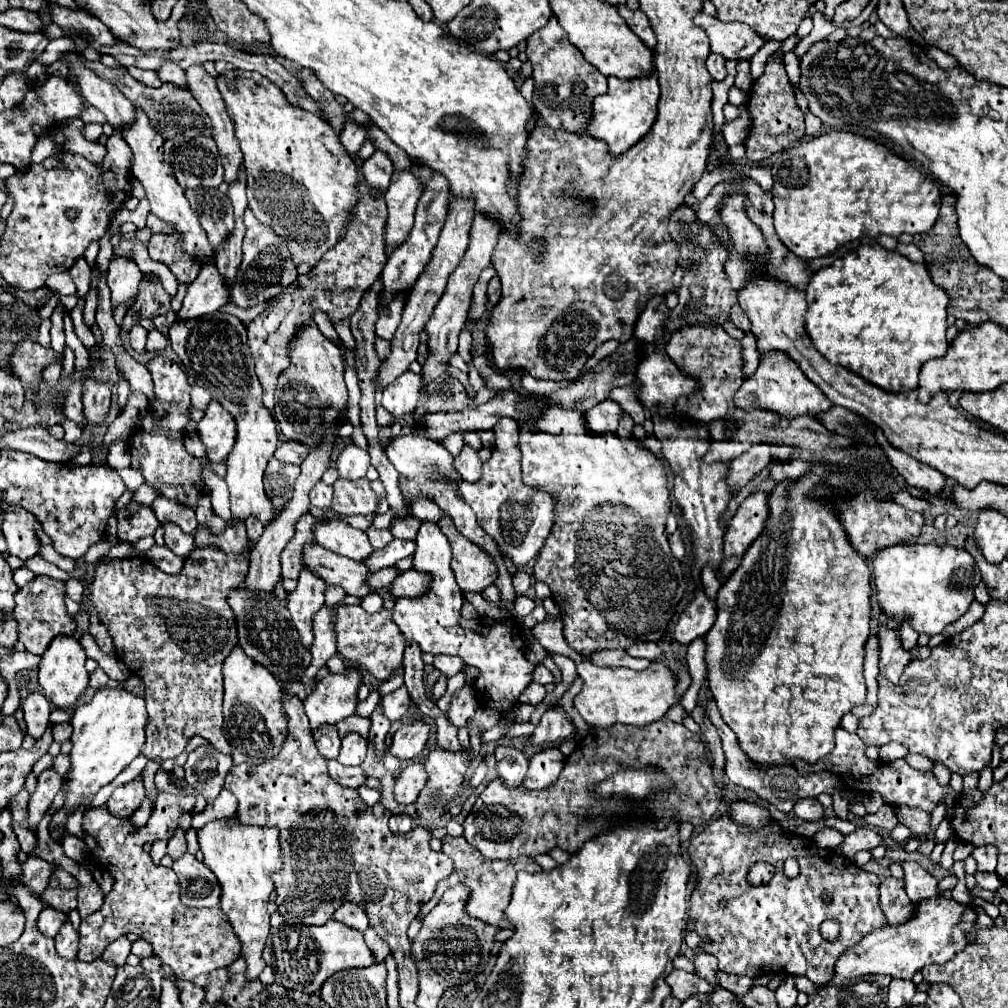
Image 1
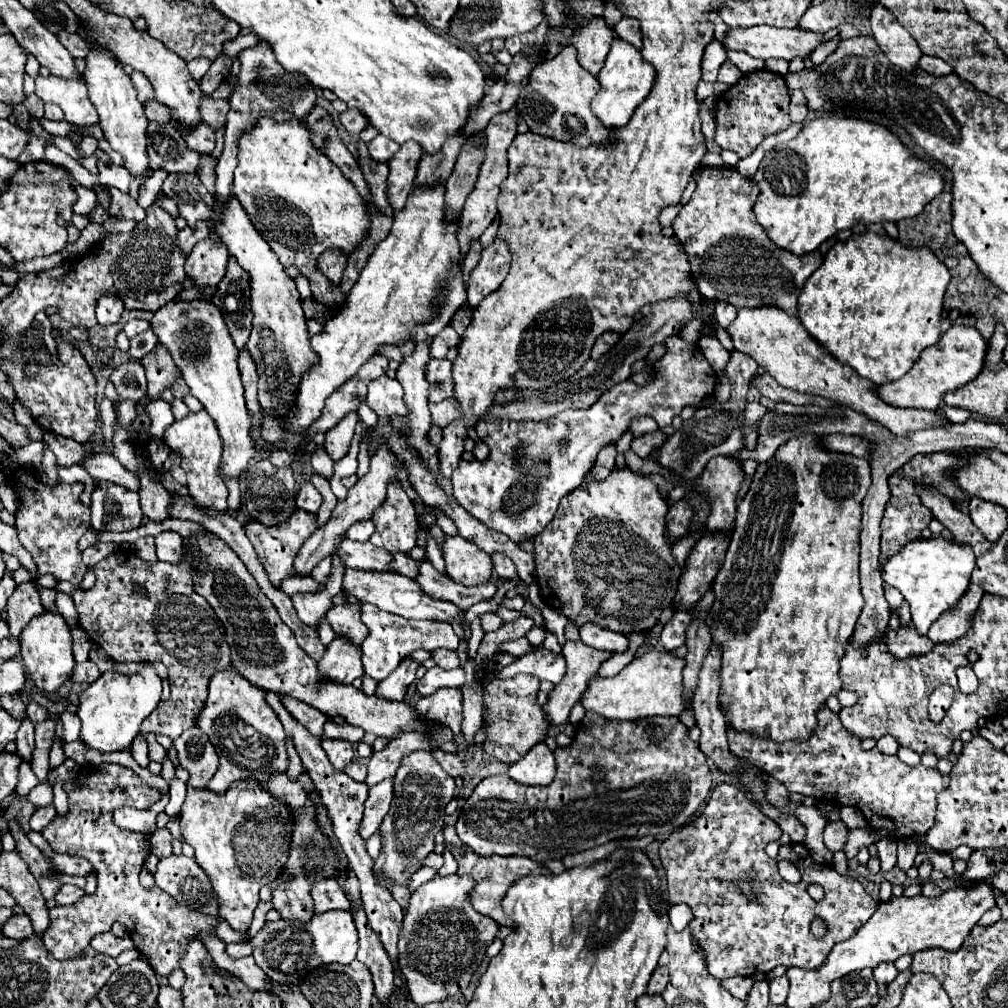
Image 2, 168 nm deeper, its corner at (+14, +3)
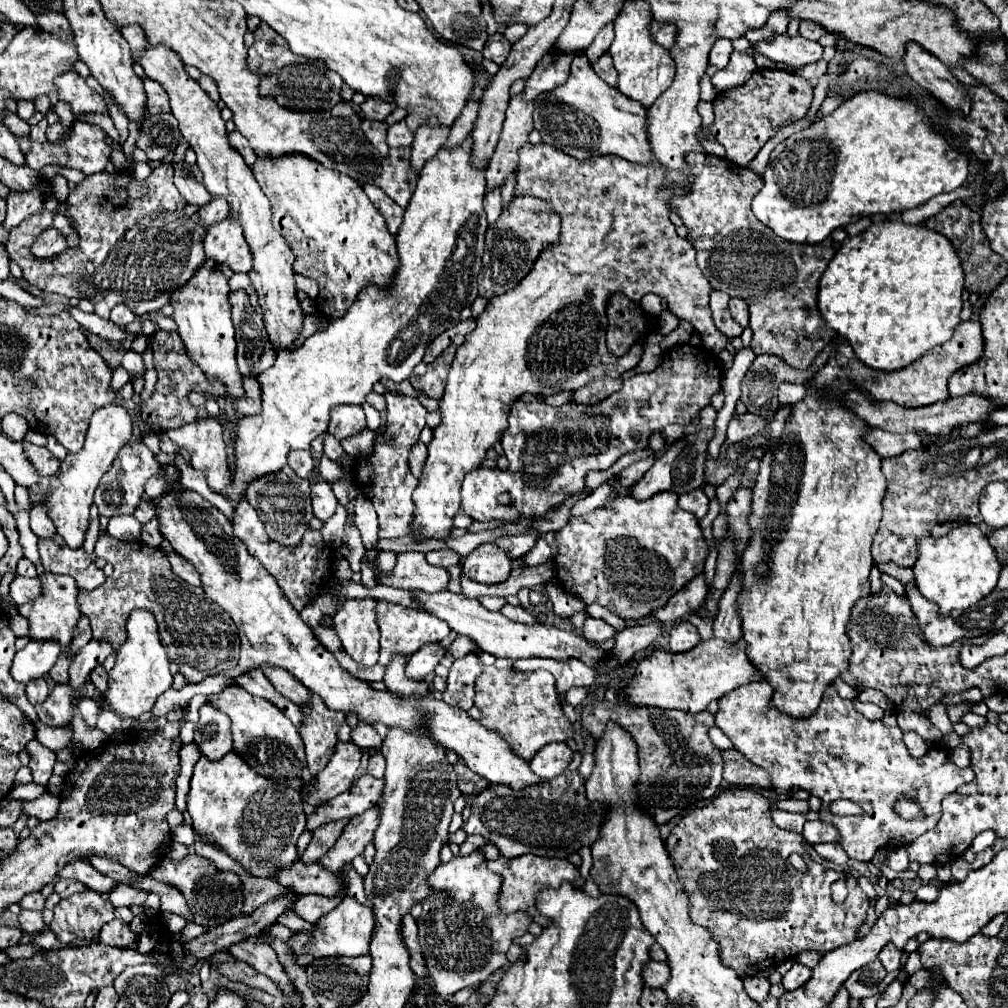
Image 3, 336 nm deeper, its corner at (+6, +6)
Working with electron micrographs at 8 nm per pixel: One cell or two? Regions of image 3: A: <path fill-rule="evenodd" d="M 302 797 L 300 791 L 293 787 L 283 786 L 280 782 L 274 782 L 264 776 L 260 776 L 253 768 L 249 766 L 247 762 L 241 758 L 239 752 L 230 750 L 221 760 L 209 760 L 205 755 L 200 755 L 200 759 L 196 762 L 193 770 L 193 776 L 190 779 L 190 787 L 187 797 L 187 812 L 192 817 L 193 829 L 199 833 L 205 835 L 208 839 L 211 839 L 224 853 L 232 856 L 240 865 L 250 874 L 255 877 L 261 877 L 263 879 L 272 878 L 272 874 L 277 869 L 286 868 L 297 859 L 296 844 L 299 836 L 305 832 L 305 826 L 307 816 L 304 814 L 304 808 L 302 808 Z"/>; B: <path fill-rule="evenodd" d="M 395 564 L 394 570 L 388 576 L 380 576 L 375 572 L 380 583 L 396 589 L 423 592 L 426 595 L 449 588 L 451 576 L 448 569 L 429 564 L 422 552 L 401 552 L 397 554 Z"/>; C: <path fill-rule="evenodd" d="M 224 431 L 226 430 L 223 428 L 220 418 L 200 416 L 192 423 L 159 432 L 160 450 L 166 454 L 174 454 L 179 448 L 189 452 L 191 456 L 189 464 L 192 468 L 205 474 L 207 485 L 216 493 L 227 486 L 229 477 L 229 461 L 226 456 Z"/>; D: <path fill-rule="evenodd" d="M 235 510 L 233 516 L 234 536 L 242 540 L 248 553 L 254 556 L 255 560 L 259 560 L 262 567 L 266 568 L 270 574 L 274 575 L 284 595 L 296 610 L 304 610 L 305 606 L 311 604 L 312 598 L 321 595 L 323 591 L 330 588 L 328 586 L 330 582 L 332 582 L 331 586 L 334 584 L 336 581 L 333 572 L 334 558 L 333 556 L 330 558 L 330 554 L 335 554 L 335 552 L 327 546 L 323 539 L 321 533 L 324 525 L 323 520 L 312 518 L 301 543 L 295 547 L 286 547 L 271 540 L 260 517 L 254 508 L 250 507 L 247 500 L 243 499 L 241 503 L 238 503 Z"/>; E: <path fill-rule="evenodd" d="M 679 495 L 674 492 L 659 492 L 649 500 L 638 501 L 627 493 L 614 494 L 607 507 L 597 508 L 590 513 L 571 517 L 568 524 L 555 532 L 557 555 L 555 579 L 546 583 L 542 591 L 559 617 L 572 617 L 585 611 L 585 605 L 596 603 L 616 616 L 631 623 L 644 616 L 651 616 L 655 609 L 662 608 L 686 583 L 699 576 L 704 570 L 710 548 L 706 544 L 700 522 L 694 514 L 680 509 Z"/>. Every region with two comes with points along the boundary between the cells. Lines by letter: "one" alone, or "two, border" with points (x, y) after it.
A: one
B: one
C: one
D: one
E: two, border (558, 586), (574, 594), (585, 604)

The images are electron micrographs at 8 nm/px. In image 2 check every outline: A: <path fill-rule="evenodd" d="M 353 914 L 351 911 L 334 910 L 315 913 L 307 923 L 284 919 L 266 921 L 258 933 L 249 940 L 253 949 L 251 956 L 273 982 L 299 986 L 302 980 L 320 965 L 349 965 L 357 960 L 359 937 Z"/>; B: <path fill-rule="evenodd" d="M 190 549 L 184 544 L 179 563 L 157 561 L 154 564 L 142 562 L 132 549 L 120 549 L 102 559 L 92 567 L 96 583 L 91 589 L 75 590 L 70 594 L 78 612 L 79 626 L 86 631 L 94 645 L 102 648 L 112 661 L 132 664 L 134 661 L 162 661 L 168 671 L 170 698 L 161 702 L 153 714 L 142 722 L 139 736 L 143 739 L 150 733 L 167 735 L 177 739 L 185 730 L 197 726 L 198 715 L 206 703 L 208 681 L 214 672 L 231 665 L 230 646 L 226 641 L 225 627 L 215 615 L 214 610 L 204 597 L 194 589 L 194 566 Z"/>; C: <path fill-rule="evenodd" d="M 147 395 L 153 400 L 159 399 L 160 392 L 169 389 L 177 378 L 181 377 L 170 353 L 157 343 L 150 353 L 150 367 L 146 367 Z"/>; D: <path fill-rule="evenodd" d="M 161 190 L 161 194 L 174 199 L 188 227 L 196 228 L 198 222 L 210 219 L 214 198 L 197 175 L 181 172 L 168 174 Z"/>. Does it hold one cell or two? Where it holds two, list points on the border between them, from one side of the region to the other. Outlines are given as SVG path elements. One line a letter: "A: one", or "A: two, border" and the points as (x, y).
A: one
B: one
C: one
D: one

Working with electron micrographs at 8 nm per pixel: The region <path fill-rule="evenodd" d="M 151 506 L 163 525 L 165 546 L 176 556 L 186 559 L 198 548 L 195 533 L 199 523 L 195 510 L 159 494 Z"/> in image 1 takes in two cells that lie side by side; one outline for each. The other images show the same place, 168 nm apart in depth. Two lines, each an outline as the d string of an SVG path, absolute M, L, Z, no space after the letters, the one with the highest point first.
M159 494L151 506L162 525L172 523L183 532L195 535L199 523L193 508Z
M172 523L163 524L163 528L164 544L176 556L186 559L190 553L198 548L196 547L195 535L183 532L181 528Z

